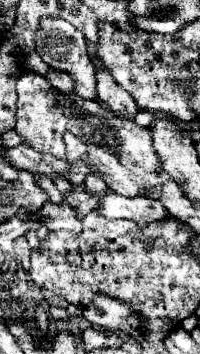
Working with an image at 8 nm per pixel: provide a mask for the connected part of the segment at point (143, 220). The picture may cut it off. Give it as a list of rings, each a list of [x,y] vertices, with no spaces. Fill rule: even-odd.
[[[105,193],[97,211],[107,219],[129,219],[137,225],[149,225],[157,221],[165,221],[171,217],[171,213],[155,199],[149,197],[137,197],[137,199],[125,199],[117,193]]]

